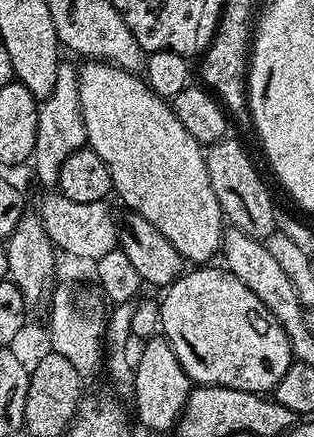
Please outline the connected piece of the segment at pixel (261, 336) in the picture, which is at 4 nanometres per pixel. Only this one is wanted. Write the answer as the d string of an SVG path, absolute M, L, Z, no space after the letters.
M193 267L182 272L181 276L164 290L165 298L160 298L161 327L160 332L169 342L171 351L175 351L175 359L183 367L190 382L197 385L218 385L228 389L238 389L248 393L268 394L277 386L279 379L287 375L287 371L295 360L291 351L291 343L287 331L259 303L259 295L255 291L247 291L239 279L224 267Z

